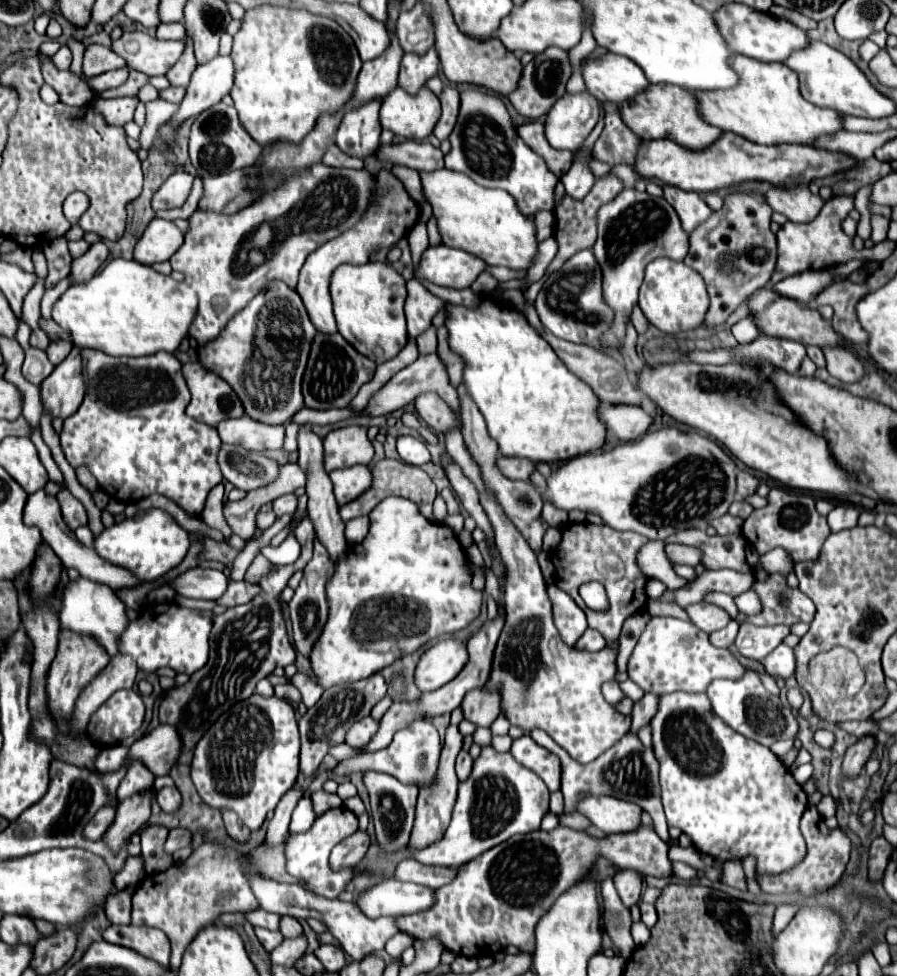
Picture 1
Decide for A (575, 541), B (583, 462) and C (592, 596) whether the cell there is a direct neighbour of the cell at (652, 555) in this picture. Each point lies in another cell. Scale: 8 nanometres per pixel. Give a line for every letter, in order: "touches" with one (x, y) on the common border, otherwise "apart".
A: touches (637, 561)
B: touches (655, 540)
C: apart

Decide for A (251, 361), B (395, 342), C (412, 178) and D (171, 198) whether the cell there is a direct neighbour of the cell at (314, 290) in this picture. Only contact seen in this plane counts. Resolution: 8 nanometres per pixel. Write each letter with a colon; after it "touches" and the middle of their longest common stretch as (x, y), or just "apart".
A: touches (306, 310)
B: touches (330, 292)
C: touches (404, 188)
D: apart

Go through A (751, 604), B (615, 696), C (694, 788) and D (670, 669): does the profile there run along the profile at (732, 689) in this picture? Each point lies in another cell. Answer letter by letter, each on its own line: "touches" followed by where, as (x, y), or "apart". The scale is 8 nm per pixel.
A: apart
B: apart
C: touches (730, 726)
D: touches (727, 680)

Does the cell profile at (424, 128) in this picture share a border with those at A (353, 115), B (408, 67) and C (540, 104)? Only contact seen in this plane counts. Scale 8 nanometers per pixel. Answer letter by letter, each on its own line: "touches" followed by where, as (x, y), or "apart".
A: touches (379, 114)
B: touches (410, 93)
C: apart

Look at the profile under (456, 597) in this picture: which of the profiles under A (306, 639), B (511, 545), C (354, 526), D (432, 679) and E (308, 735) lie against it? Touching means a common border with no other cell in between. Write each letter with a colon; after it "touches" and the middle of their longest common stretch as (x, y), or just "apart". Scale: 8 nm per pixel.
A: touches (327, 610)
B: apart
C: touches (365, 535)
D: touches (437, 639)
E: touches (352, 681)

